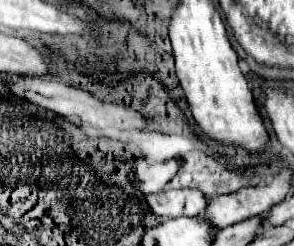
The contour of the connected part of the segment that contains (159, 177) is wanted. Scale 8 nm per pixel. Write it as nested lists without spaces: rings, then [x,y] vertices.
[[[137,159],[133,165],[133,171],[129,173],[131,183],[141,189],[143,193],[157,193],[161,191],[169,179],[177,173],[179,161],[169,159],[163,163],[147,163],[145,159]]]

